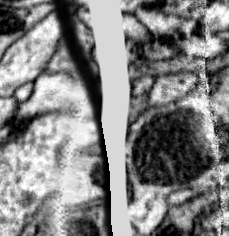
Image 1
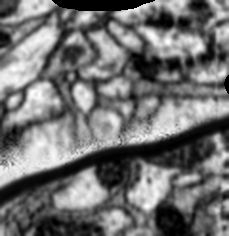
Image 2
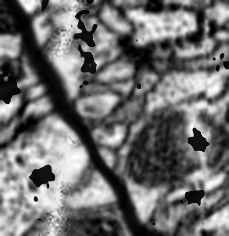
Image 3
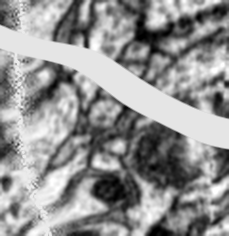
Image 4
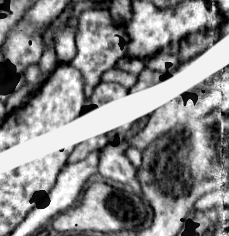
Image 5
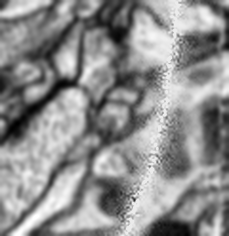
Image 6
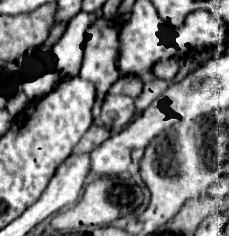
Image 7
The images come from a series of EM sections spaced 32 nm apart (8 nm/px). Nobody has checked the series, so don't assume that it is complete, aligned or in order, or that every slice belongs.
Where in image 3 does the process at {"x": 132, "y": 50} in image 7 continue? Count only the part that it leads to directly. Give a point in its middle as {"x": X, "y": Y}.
{"x": 152, "y": 26}

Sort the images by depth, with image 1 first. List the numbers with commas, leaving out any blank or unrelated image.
1, 2, 3, 4, 5, 6, 7

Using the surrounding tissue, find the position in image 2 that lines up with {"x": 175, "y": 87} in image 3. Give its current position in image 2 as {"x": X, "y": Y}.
{"x": 181, "y": 114}

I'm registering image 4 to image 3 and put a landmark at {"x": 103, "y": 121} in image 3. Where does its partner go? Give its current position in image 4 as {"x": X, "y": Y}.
{"x": 106, "y": 130}

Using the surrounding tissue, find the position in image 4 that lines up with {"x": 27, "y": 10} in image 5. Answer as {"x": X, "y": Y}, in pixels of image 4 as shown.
{"x": 35, "y": 7}

